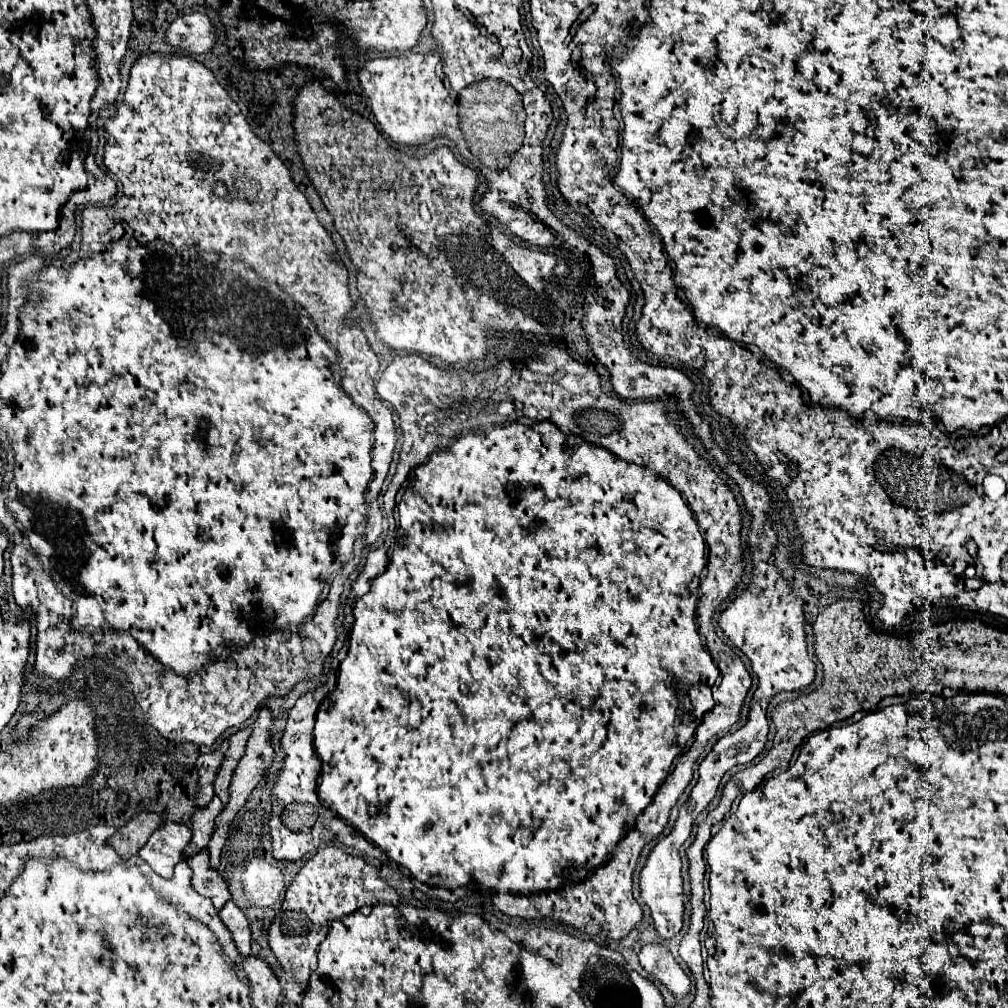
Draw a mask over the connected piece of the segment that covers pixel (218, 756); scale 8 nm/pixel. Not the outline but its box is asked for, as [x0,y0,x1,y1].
[197,739,227,805]

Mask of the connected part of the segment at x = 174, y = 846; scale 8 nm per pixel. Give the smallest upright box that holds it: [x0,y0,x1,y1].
[139,823,191,877]

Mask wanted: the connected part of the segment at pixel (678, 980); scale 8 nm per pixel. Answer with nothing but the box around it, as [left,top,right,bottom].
[639,943,691,999]

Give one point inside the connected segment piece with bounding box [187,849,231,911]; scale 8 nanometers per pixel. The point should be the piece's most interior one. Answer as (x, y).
(206, 881)

